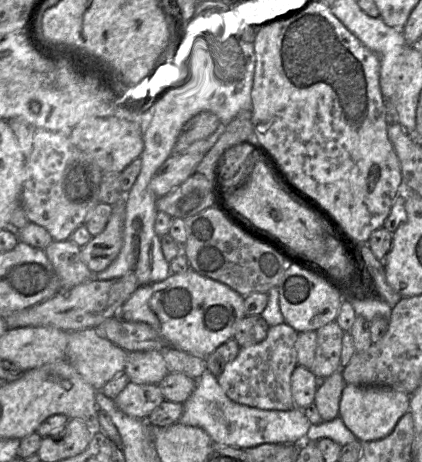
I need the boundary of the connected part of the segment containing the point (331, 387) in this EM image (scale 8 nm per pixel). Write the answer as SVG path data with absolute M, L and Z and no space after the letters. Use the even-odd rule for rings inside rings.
M337 370L326 377L324 384L317 389L314 403L324 422L339 417L339 405L345 385L341 370Z

